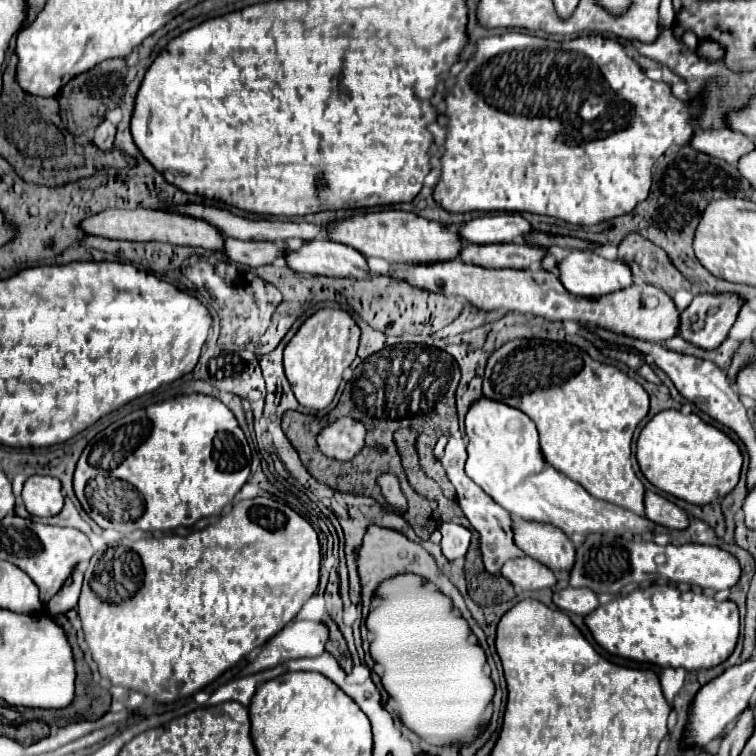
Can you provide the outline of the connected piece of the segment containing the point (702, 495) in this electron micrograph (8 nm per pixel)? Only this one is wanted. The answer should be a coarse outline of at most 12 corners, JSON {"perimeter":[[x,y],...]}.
{"perimeter":[[661,410],[637,438],[653,486],[703,506],[743,454],[697,414]]}

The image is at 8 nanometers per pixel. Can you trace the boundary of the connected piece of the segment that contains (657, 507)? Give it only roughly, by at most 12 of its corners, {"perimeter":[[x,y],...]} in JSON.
{"perimeter":[[645,492],[645,516],[665,528],[687,528],[685,512]]}

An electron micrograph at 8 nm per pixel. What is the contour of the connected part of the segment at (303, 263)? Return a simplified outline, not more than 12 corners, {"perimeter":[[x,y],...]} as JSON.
{"perimeter":[[317,238],[289,252],[305,276],[371,278],[355,248]]}

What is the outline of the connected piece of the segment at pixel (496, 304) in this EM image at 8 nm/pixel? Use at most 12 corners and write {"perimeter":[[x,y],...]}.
{"perimeter":[[449,262],[393,272],[419,288],[499,308],[575,320],[629,338],[677,336],[663,290],[601,298],[567,292],[543,268]]}

